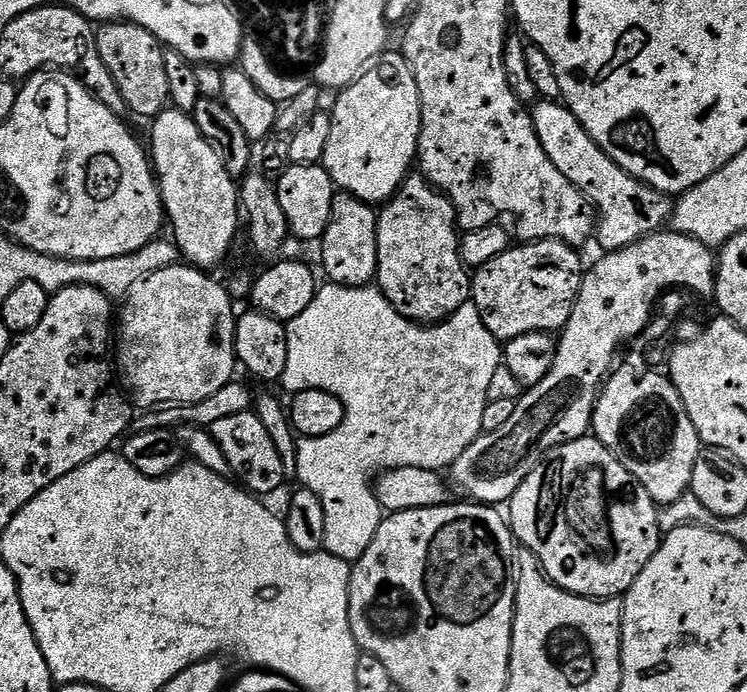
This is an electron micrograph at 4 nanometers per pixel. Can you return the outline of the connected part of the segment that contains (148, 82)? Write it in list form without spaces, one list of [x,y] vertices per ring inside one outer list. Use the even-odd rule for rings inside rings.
[[[127,20],[115,22],[104,22],[96,28],[96,49],[104,63],[104,72],[112,75],[124,104],[136,116],[148,116],[154,118],[158,113],[163,112],[170,104],[170,79],[166,74],[166,58],[164,57],[165,45],[150,30],[133,24]]]

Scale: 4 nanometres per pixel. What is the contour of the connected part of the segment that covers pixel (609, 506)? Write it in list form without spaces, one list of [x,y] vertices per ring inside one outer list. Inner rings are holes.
[[[589,434],[574,442],[554,446],[530,470],[530,474],[512,495],[510,523],[512,534],[527,551],[534,553],[552,583],[575,596],[591,600],[615,600],[644,569],[644,563],[660,549],[661,529],[657,525],[658,505],[648,491],[609,448]]]

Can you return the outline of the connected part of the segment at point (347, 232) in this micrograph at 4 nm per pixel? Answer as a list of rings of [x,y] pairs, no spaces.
[[[337,191],[334,206],[330,206],[330,226],[326,226],[324,239],[319,241],[320,260],[324,263],[327,279],[347,288],[366,288],[376,279],[378,270],[378,212],[371,204],[359,200],[349,192]]]

